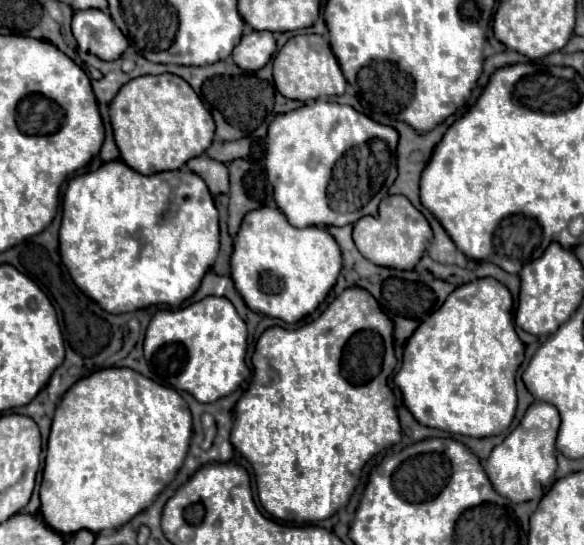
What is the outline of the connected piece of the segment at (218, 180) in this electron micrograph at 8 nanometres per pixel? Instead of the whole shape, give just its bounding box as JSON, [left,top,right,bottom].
[186,154,228,194]

